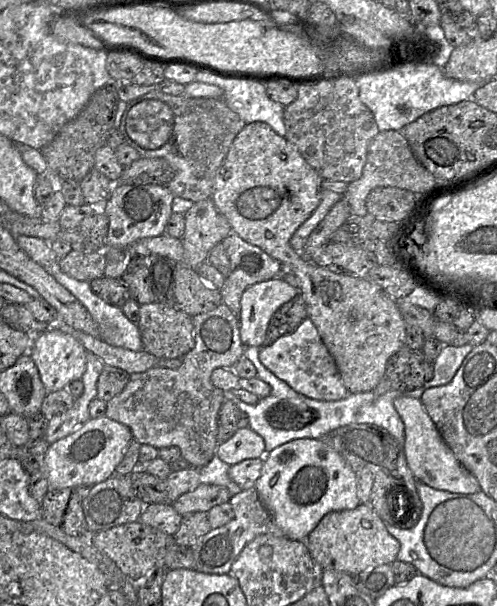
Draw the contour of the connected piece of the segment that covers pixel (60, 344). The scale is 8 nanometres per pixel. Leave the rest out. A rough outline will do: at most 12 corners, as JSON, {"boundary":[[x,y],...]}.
{"boundary":[[59,328],[34,334],[27,353],[47,393],[81,380],[87,350]]}

